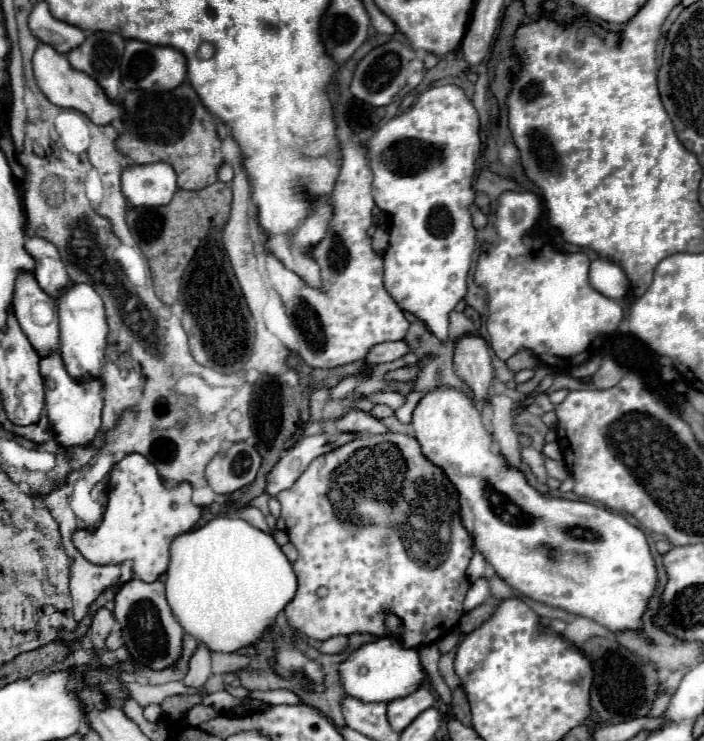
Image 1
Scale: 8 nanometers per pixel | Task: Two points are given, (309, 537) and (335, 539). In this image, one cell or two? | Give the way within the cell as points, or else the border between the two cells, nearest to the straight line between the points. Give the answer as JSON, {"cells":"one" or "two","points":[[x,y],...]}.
{"cells":"one","points":[[322,536]]}

